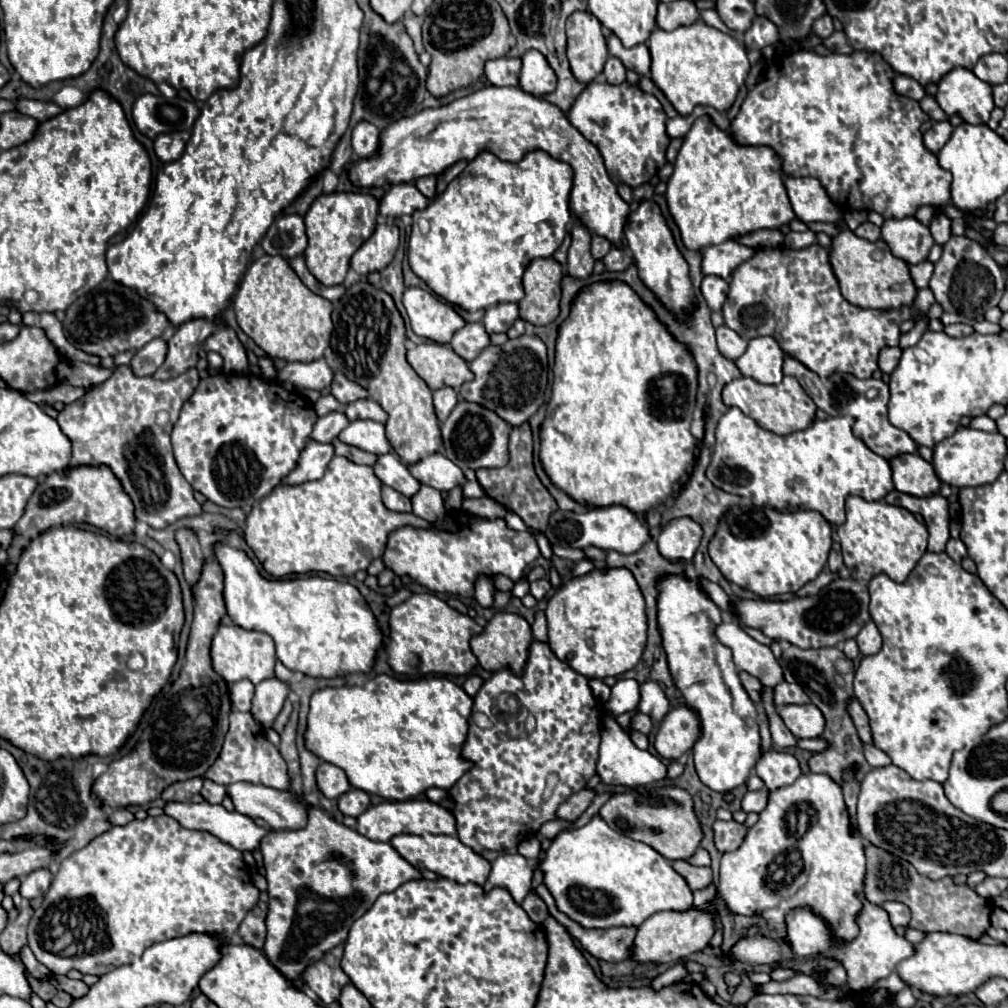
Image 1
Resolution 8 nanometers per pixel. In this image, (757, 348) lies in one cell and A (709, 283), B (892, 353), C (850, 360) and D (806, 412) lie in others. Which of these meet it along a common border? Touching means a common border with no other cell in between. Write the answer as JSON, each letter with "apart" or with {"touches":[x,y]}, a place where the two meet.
{"A":"apart","B":"apart","C":{"touches":[774,339]},"D":{"touches":[762,382]}}

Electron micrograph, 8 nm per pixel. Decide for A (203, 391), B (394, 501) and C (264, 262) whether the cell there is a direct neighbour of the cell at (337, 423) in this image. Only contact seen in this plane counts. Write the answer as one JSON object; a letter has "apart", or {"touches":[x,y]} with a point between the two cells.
{"A":{"touches":[312,428]},"B":"apart","C":"apart"}

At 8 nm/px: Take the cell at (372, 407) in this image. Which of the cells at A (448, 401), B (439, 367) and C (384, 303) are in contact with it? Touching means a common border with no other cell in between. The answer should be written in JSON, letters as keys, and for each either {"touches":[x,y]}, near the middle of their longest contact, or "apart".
{"A":"apart","B":"apart","C":{"touches":[381,408]}}

